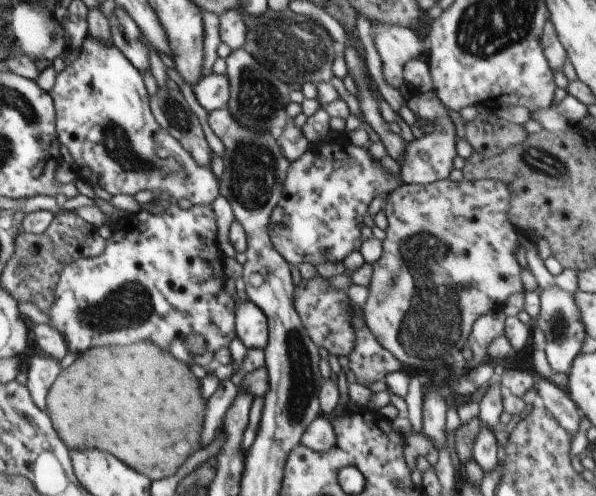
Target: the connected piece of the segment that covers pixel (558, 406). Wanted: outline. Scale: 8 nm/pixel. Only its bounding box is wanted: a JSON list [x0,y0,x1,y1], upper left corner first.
[534,378,580,436]

